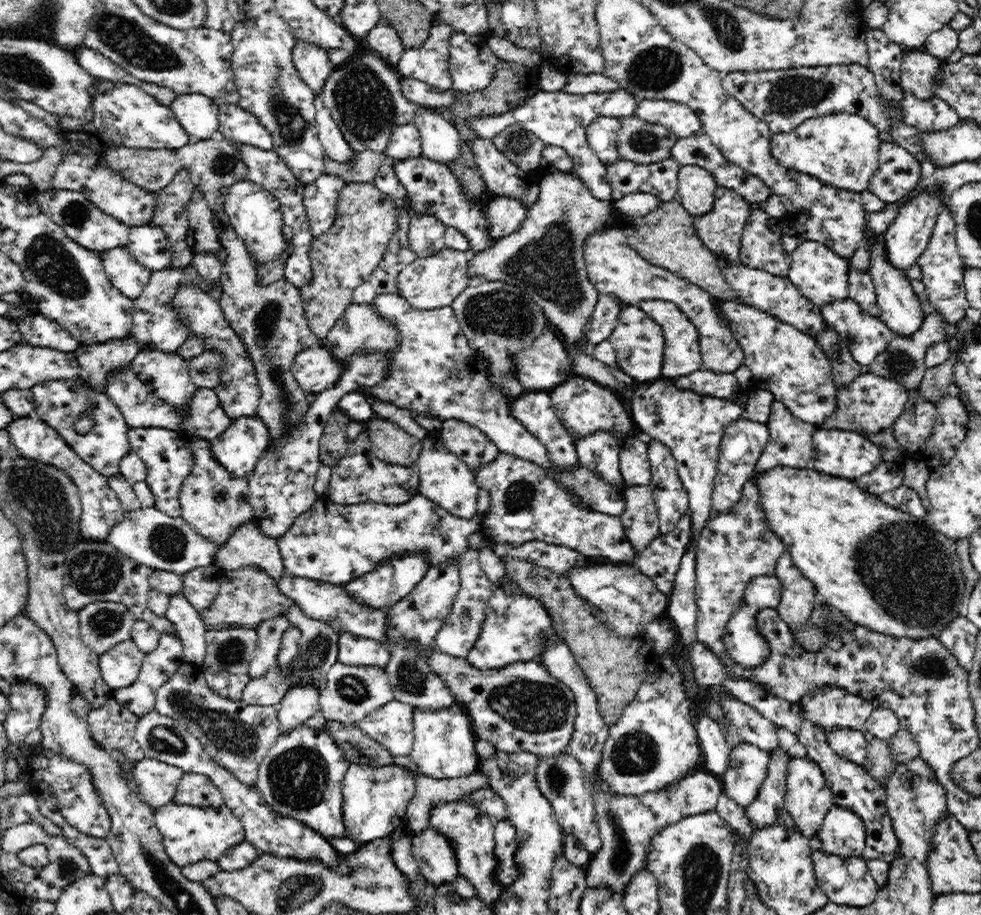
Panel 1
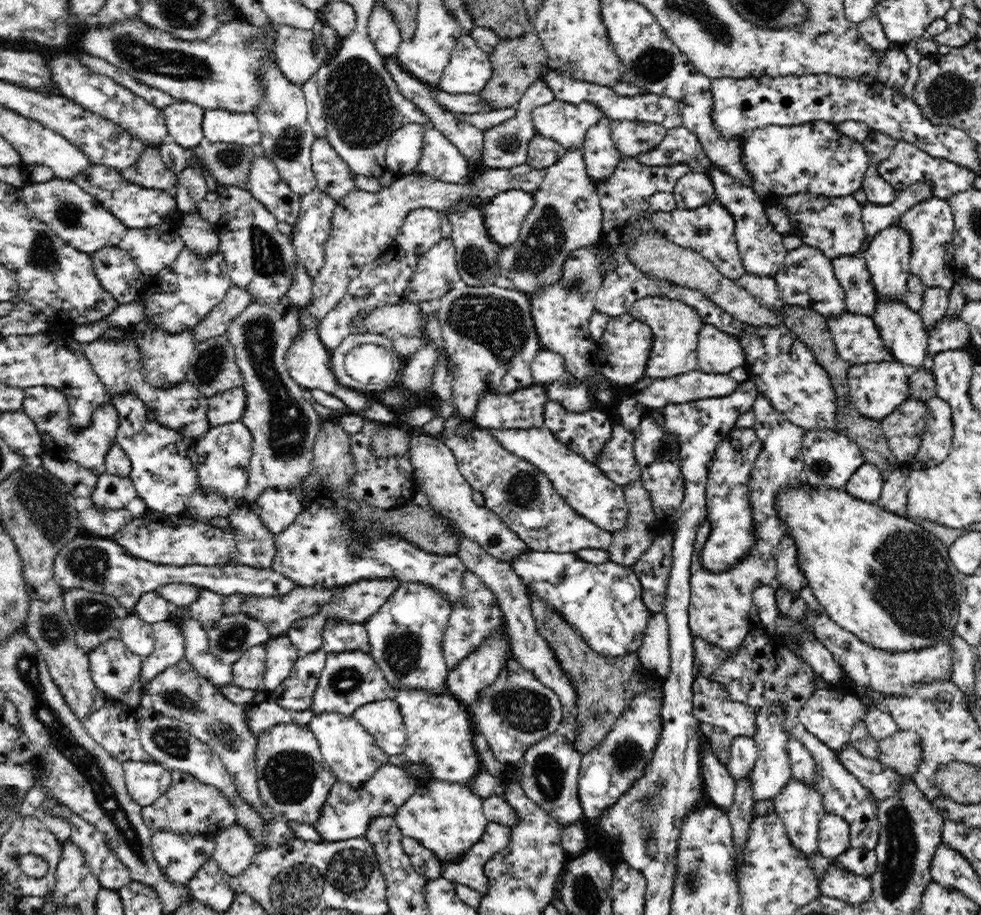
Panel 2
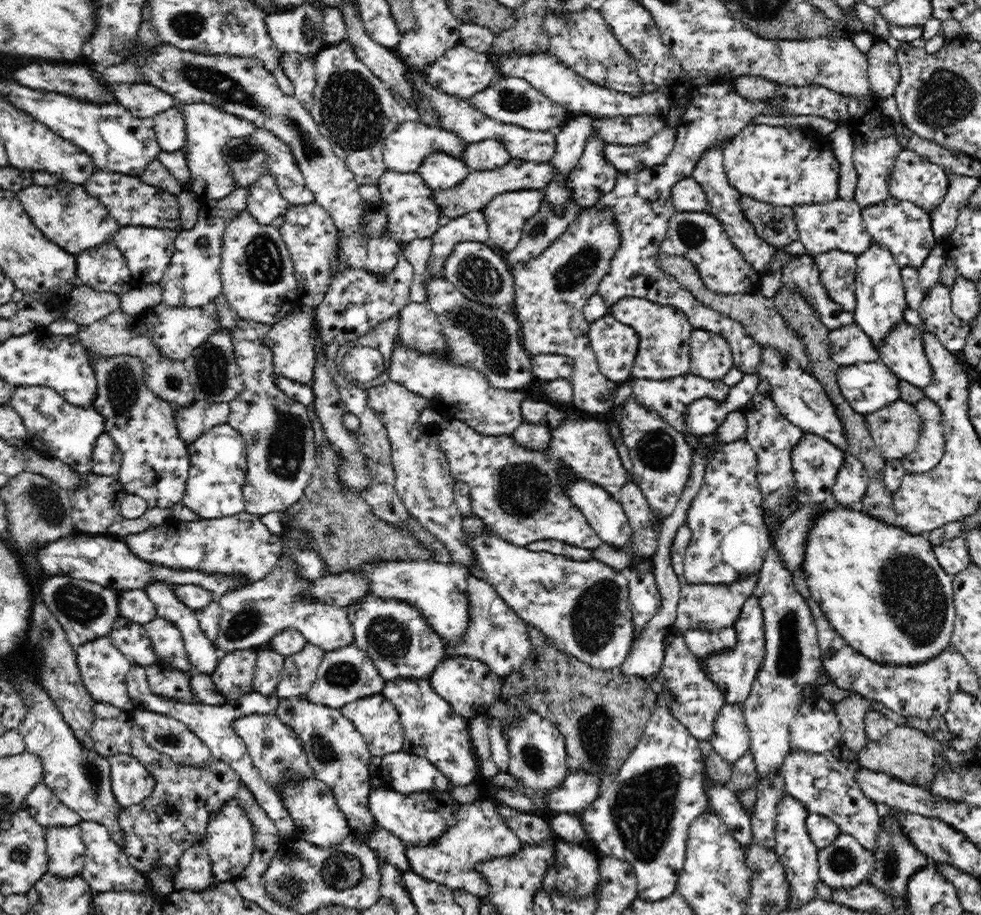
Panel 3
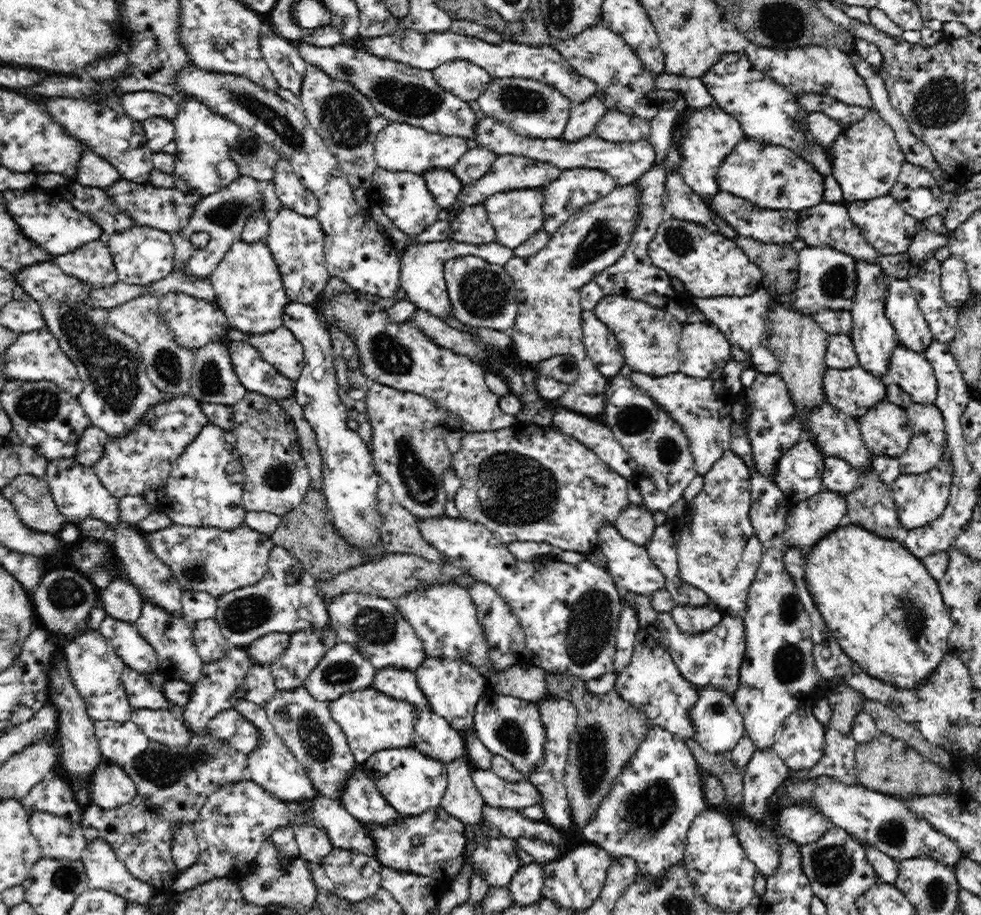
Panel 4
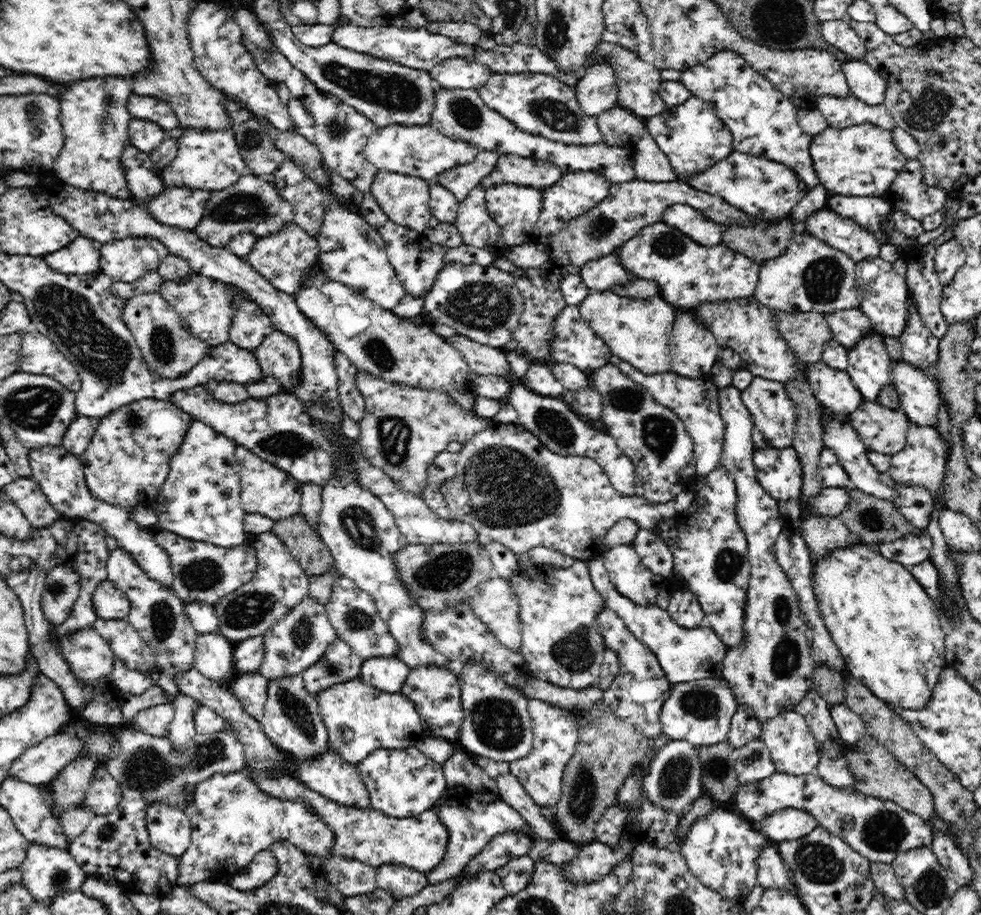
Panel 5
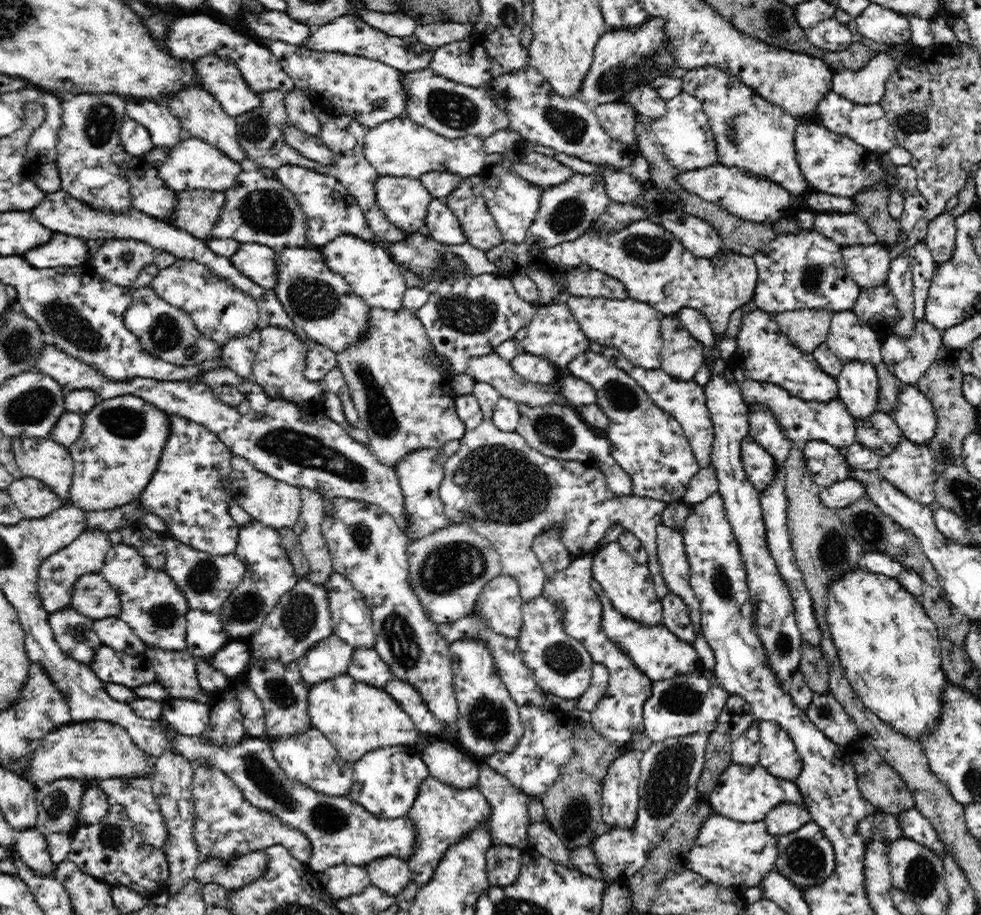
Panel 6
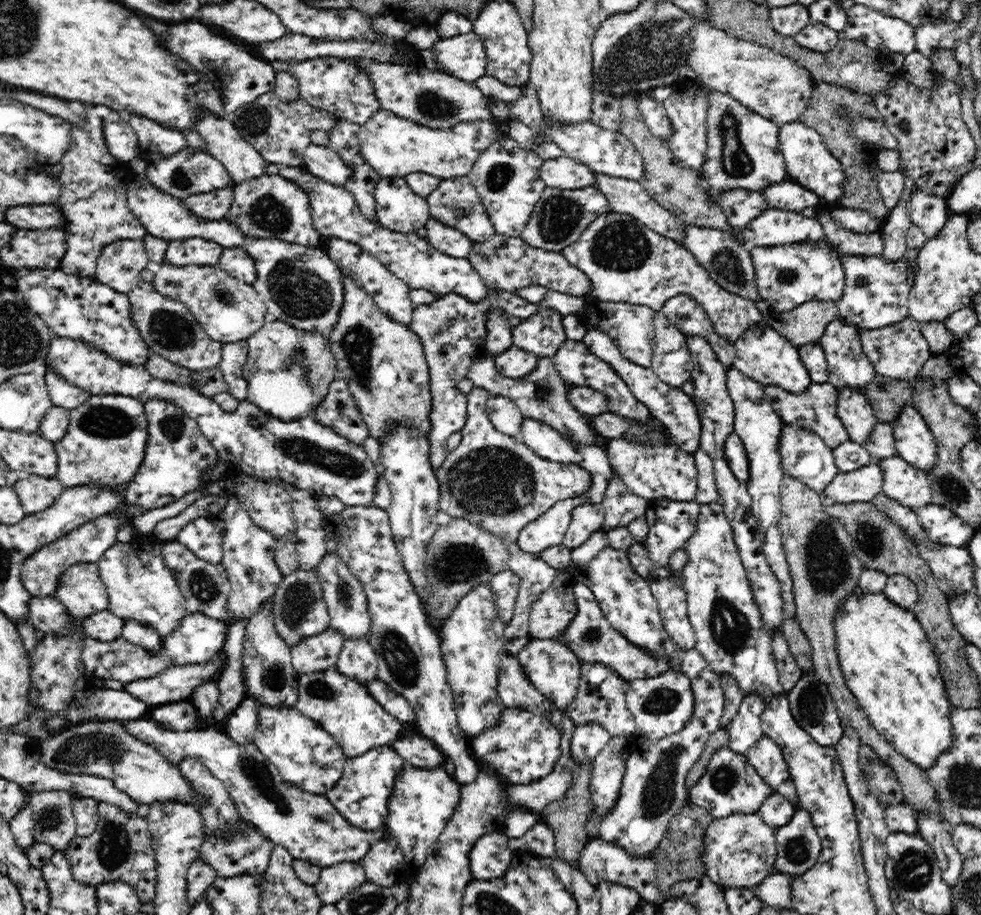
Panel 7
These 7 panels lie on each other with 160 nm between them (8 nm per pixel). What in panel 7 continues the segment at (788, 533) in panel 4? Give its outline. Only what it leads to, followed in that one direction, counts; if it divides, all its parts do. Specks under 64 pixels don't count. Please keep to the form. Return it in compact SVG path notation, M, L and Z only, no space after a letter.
M872 460L853 471L839 472L826 485L822 494L829 503L871 502L883 492L883 480L882 467L878 460Z

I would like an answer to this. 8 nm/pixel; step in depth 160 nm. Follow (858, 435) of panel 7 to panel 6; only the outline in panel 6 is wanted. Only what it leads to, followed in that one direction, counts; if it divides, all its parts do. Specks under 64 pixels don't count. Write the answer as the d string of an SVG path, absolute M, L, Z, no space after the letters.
M852 360L844 363L835 378L840 400L855 420L862 420L877 411L879 384L873 364Z

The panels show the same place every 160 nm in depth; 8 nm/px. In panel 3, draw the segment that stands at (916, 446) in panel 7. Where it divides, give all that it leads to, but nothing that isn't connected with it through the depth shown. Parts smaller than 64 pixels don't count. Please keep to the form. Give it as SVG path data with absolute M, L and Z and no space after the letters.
M902 320L887 333L880 348L880 360L904 382L925 389L930 386L931 370L924 347L921 329Z

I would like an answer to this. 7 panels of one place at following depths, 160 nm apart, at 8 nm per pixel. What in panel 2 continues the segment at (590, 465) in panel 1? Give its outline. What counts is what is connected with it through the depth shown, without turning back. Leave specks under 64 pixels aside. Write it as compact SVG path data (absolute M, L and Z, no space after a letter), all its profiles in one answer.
M552 400L546 404L544 421L560 442L590 462L601 457L599 450L607 445L605 442L612 436L614 424L618 423L604 409L575 414Z

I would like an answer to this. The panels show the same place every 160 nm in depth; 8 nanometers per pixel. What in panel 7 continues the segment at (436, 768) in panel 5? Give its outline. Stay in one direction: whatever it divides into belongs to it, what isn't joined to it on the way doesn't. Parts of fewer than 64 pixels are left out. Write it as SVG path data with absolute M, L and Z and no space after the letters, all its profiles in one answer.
M391 745L375 747L357 757L347 757L340 780L332 790L324 793L330 804L343 817L362 830L378 830L387 821L387 802L398 774L406 766L405 760L392 750Z

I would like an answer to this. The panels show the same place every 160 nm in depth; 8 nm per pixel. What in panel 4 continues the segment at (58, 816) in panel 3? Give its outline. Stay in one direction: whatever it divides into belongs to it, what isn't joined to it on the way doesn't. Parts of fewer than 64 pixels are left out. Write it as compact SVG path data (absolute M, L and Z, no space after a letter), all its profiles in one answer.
M53 776L36 784L20 801L28 814L32 811L49 812L74 823L81 820L83 813L82 806L74 799L71 786Z

